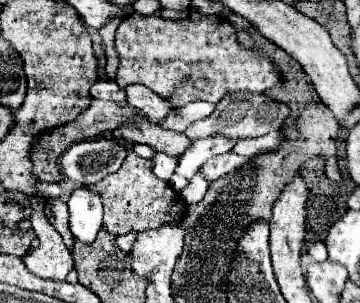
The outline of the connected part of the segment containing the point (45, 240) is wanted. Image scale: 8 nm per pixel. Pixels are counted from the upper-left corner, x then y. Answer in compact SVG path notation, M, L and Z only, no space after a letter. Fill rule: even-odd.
M31 198L31 226L39 238L39 248L23 256L25 266L39 278L47 280L65 280L67 274L73 270L73 258L69 248L65 246L61 234L51 226L45 216L45 202L43 198Z

